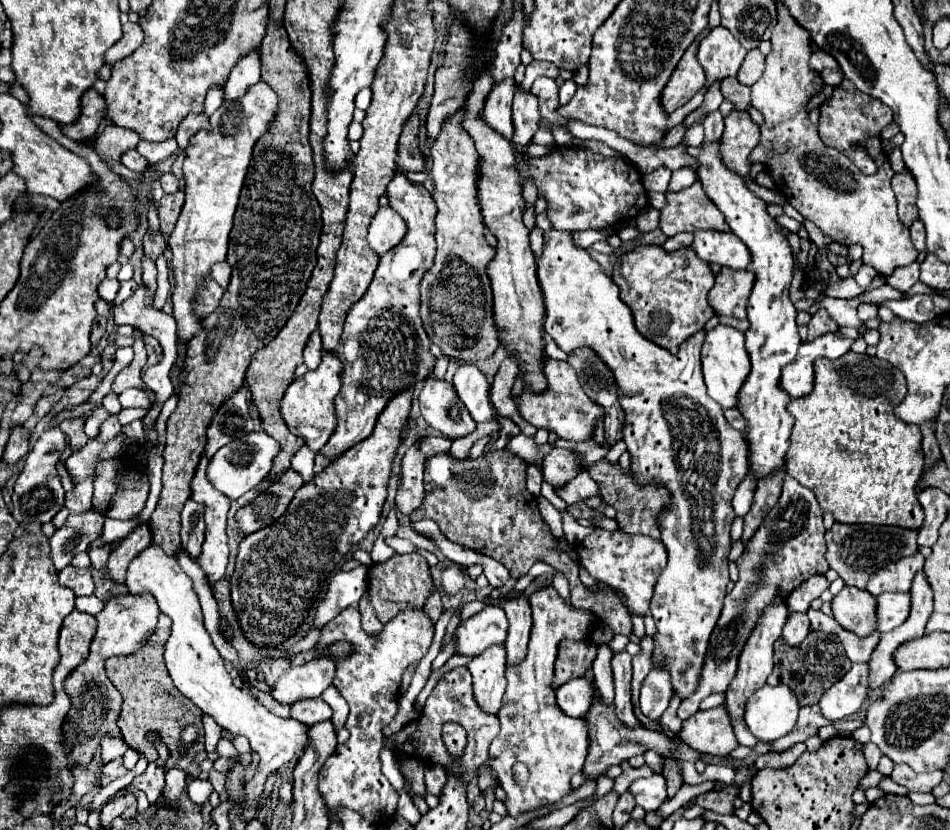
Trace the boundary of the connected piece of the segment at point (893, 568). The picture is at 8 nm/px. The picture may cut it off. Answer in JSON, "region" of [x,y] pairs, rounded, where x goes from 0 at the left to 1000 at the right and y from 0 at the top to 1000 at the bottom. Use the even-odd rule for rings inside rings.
{"region":[[[967,665],[957,672],[948,672],[948,677],[940,677],[932,687],[919,692],[919,696],[913,701],[913,711],[919,718],[929,713],[957,713],[963,692],[972,684],[972,677],[974,670]]]}

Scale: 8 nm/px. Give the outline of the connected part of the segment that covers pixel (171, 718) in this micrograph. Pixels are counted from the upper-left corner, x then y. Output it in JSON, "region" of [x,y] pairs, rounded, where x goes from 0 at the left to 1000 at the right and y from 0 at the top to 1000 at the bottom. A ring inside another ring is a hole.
{"region":[[[169,740],[169,742],[167,742],[167,752],[165,752],[163,761],[159,764],[159,769],[153,773],[153,778],[151,778],[146,786],[140,786],[140,788],[136,788],[136,790],[119,790],[119,793],[115,793],[115,798],[111,800],[111,807],[113,807],[115,819],[121,824],[121,829],[123,829],[123,831],[127,834],[127,839],[129,839],[129,855],[127,855],[127,863],[125,863],[125,877],[127,877],[127,882],[129,882],[129,892],[132,892],[140,904],[148,906],[157,918],[161,918],[161,916],[165,913],[165,894],[167,894],[167,896],[176,896],[176,899],[180,901],[180,913],[174,918],[174,928],[178,928],[178,925],[182,925],[182,923],[188,923],[191,928],[195,928],[197,933],[201,933],[201,935],[207,937],[209,930],[212,930],[212,925],[205,920],[205,911],[207,911],[207,906],[216,904],[214,889],[209,889],[209,892],[203,896],[201,904],[191,906],[191,904],[188,904],[188,896],[191,896],[191,894],[188,894],[188,887],[191,887],[191,880],[197,877],[197,875],[205,875],[207,882],[214,884],[212,855],[207,855],[207,851],[203,851],[203,846],[199,846],[199,843],[182,827],[182,819],[178,817],[176,802],[172,800],[172,778],[174,778],[176,769],[178,769],[178,761],[180,761],[180,749],[178,749],[178,745],[176,745],[174,740]],[[159,882],[167,884],[167,892],[165,892],[165,894],[159,894],[159,892],[157,892],[157,884],[159,884]]]}

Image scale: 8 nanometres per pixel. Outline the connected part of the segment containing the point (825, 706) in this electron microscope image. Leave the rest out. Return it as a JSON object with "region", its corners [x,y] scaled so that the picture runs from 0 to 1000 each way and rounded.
{"region":[[[913,798],[898,800],[896,807],[881,824],[877,824],[873,831],[868,831],[868,836],[862,843],[866,863],[873,865],[875,870],[879,870],[879,867],[902,860],[906,855],[906,851],[911,848],[911,843],[917,841],[917,834],[919,834],[915,829],[913,812],[915,812]]]}

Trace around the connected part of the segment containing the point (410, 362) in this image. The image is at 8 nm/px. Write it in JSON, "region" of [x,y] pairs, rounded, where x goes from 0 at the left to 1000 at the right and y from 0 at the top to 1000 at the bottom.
{"region":[[[424,205],[416,207],[416,214],[407,224],[409,246],[428,267],[426,292],[418,294],[399,316],[395,335],[384,352],[384,359],[367,373],[355,427],[361,436],[361,467],[353,480],[355,516],[338,547],[348,554],[374,537],[393,520],[393,511],[409,487],[409,482],[422,470],[431,470],[449,455],[458,443],[458,429],[452,424],[454,412],[447,402],[441,381],[441,340],[445,330],[456,320],[458,292],[456,292],[456,263],[460,248],[452,229],[445,222],[437,222]]]}

